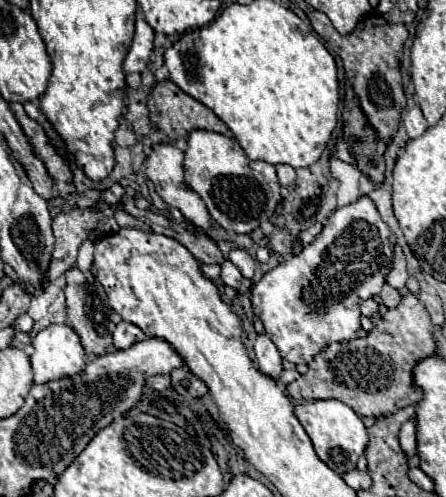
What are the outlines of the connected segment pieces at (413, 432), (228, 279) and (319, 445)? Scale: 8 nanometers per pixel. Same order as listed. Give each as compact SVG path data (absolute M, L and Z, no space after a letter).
M415 415L407 423L403 423L403 427L399 431L399 441L401 441L401 449L409 457L413 457L417 453L417 419L415 419Z
M225 261L225 263L221 265L221 279L223 279L225 285L237 289L239 283L241 283L241 277L243 277L241 271L239 271L231 261Z
M325 399L325 401L307 401L295 407L295 415L301 421L303 429L313 441L315 453L323 463L327 463L335 473L345 475L357 467L357 459L363 455L369 437L367 429L361 421L361 417L345 403L337 399Z

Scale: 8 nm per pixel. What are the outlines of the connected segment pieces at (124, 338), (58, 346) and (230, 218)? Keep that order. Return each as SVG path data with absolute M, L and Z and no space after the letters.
M121 321L117 323L117 329L113 331L113 345L117 349L129 349L133 343L137 341L143 341L147 335L133 323L127 323L127 321Z
M51 325L43 329L33 339L33 347L35 353L31 357L31 367L35 383L71 377L83 371L87 363L81 339L69 325Z
M193 131L185 149L185 183L201 195L213 221L225 231L245 233L255 231L265 219L273 217L281 203L281 185L275 167L265 161L251 161L241 145L213 131Z

